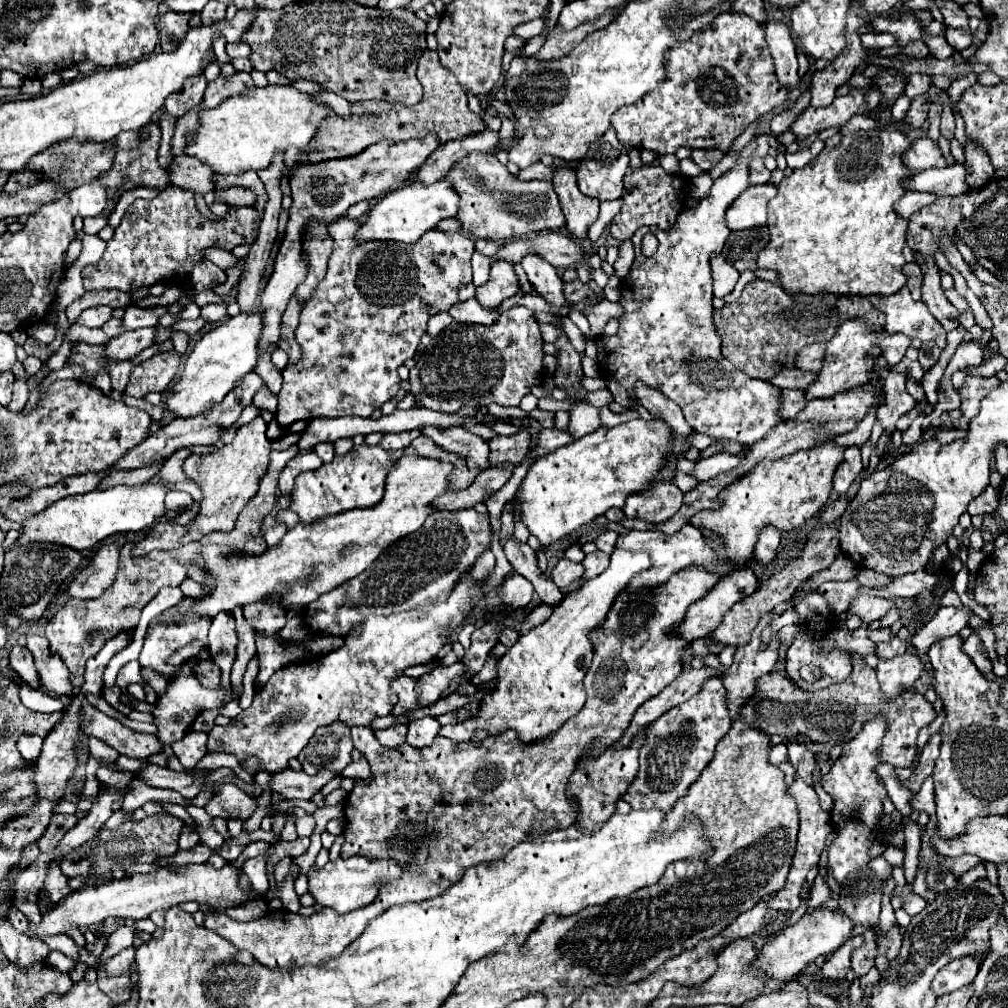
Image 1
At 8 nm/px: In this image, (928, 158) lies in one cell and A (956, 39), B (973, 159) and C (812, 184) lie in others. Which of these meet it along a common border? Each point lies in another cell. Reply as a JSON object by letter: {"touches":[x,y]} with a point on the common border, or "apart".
{"A":"apart","B":"apart","C":{"touches":[904,155]}}

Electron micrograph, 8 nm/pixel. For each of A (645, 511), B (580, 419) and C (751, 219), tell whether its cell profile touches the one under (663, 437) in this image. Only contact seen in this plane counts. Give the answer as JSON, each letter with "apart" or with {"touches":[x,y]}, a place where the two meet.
{"A":{"touches":[638,492]},"B":{"touches":[588,433]},"C":"apart"}

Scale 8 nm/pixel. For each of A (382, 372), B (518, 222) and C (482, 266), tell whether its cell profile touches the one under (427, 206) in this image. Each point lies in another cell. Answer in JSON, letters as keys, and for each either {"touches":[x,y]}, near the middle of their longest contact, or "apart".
{"A":{"touches":[388,240]},"B":{"touches":[456,192]},"C":"apart"}

